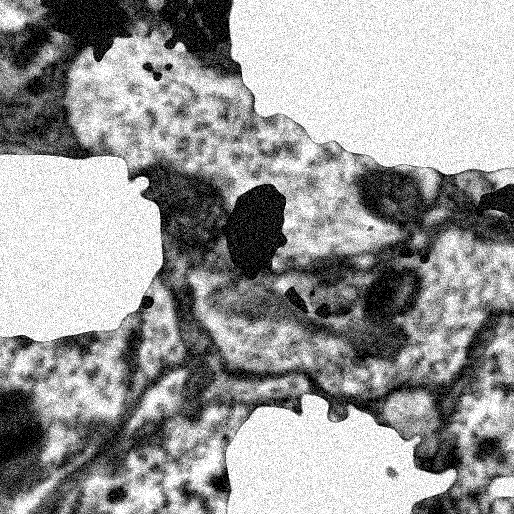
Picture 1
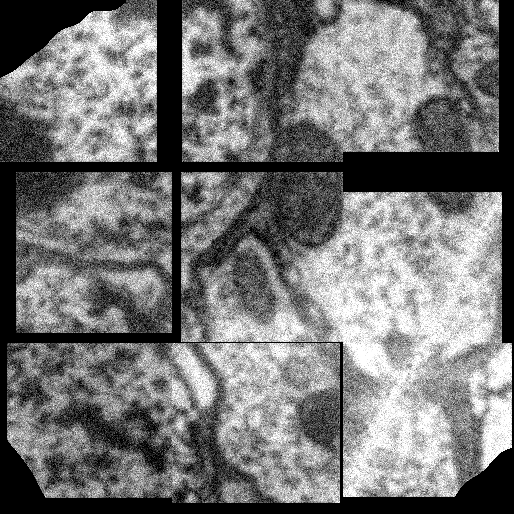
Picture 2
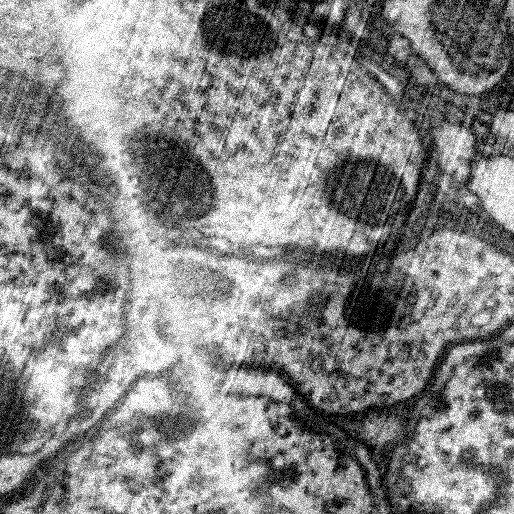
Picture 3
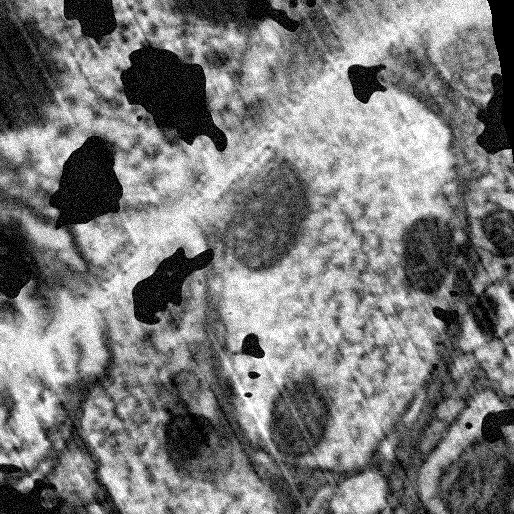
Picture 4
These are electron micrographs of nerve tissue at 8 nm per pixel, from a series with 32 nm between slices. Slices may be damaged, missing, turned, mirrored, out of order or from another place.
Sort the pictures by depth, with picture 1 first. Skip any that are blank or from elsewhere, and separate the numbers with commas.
1, 4, 2, 3

